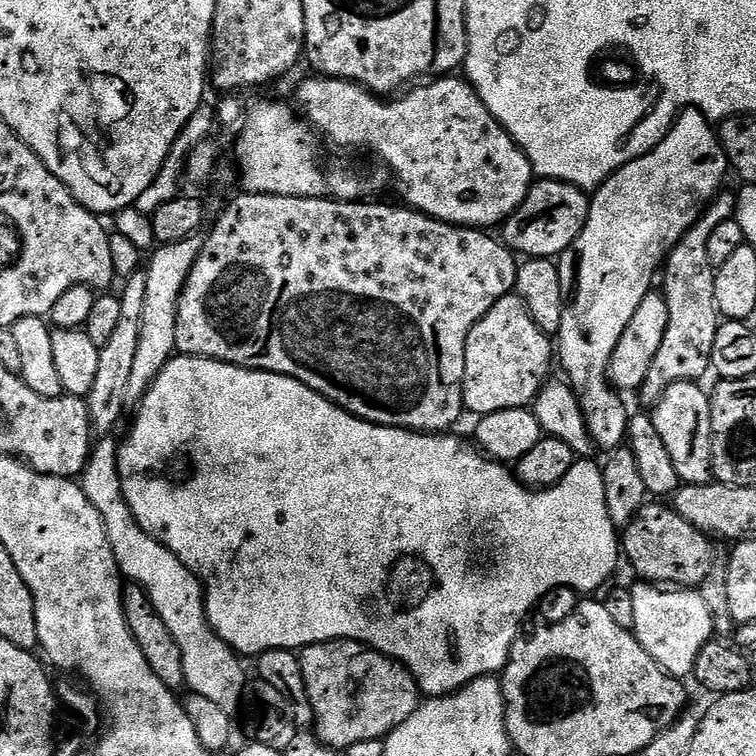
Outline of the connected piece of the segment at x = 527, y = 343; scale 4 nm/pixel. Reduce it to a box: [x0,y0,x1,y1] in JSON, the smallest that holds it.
[464,294,554,417]

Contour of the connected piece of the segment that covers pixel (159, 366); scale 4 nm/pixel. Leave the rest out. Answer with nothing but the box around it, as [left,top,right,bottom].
[125,235,202,406]

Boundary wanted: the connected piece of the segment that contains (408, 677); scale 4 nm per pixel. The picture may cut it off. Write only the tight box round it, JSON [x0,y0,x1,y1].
[299,640,422,750]

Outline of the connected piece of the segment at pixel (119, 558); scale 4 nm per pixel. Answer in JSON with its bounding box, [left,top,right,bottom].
[78,435,246,717]

